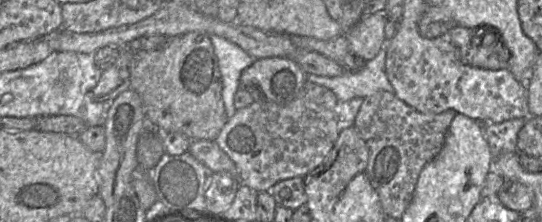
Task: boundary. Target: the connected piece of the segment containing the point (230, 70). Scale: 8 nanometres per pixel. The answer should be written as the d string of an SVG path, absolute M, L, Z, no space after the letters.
M210 35L222 79L222 99L228 119L236 113L234 96L240 87L241 75L256 61L238 45L216 35Z

